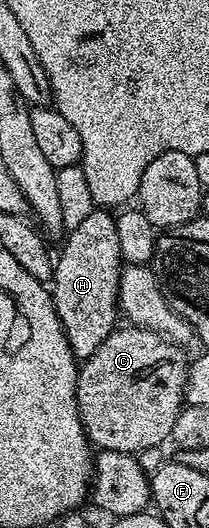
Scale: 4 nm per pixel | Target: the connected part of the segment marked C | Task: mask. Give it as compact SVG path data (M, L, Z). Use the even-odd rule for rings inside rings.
M117 326L89 359L79 364L76 404L84 433L93 448L136 455L144 450L159 448L171 440L174 421L178 421L178 413L185 406L184 386L190 359L184 356L185 348L181 344L144 327L125 326Z

